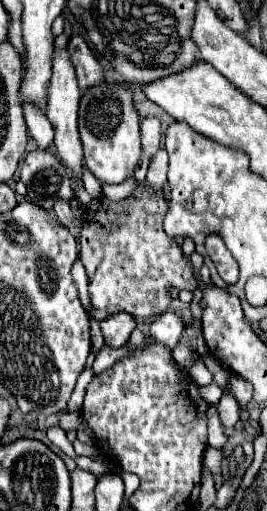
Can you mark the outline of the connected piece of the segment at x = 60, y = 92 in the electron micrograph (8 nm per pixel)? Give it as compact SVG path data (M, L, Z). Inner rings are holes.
M54 51L54 63L52 63L52 81L48 91L48 111L46 117L52 123L56 135L54 135L54 147L58 153L58 159L70 169L70 173L82 183L82 171L84 171L84 151L82 151L82 139L78 133L78 101L80 101L80 89L76 81L74 67L70 63L68 51Z

